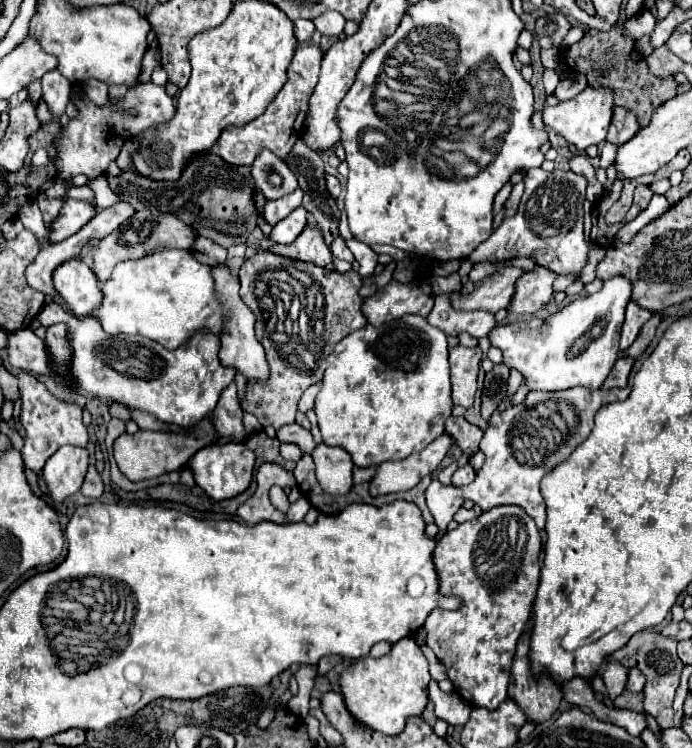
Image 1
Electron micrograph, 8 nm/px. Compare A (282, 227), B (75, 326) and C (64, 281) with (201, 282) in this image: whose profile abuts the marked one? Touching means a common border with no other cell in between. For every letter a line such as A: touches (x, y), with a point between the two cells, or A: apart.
A: apart
B: touches (149, 337)
C: touches (102, 299)

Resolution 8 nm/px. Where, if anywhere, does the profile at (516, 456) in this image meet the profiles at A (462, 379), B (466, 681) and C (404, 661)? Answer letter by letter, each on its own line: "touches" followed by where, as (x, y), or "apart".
A: apart
B: touches (519, 507)
C: apart

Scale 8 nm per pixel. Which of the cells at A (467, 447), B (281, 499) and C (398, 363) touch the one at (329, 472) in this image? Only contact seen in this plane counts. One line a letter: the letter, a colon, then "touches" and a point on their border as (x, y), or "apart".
A: apart
B: apart
C: touches (343, 449)

